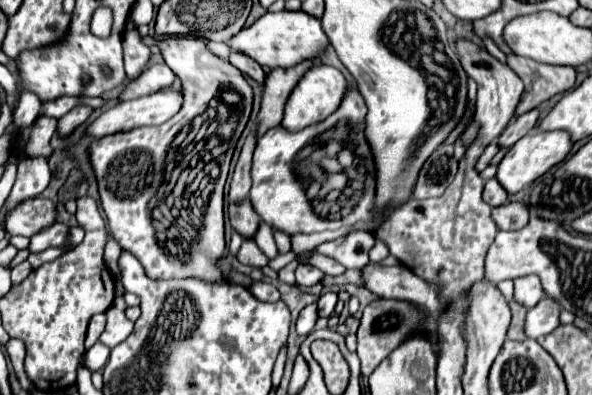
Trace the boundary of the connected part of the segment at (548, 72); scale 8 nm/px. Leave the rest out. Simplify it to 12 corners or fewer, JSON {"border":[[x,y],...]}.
{"border":[[521,56],[507,66],[525,84],[517,114],[571,90],[575,68]]}

